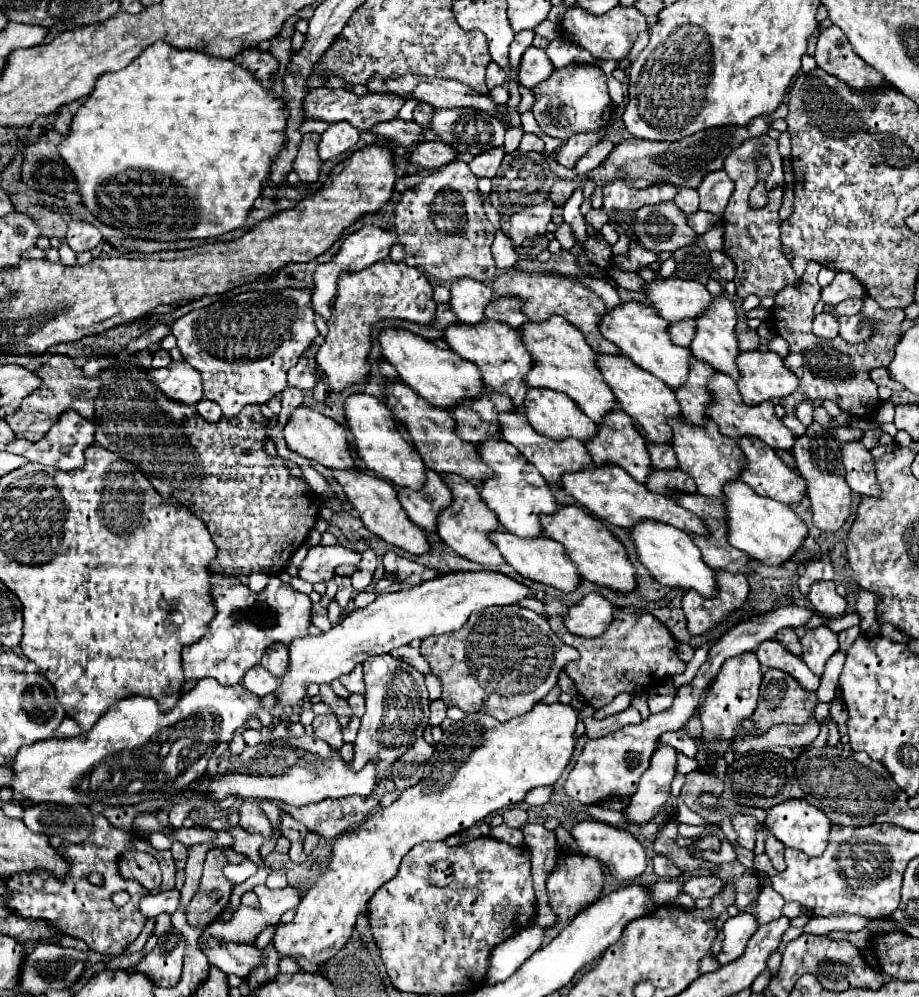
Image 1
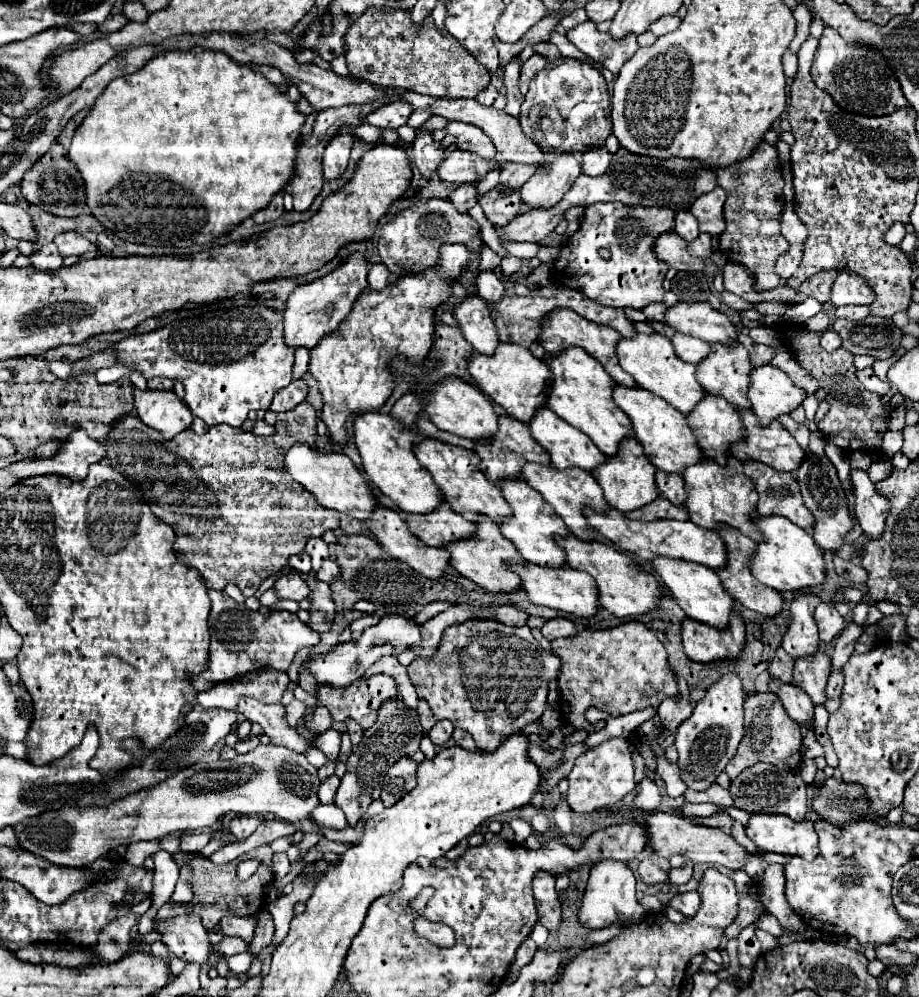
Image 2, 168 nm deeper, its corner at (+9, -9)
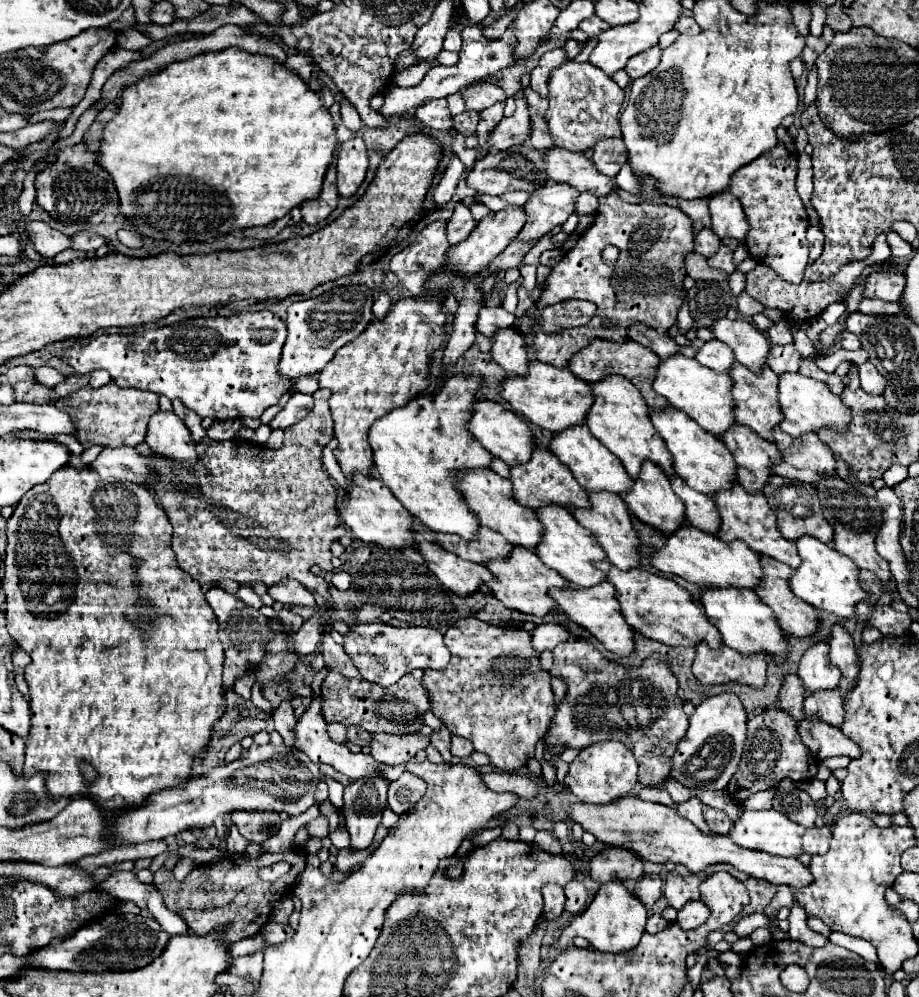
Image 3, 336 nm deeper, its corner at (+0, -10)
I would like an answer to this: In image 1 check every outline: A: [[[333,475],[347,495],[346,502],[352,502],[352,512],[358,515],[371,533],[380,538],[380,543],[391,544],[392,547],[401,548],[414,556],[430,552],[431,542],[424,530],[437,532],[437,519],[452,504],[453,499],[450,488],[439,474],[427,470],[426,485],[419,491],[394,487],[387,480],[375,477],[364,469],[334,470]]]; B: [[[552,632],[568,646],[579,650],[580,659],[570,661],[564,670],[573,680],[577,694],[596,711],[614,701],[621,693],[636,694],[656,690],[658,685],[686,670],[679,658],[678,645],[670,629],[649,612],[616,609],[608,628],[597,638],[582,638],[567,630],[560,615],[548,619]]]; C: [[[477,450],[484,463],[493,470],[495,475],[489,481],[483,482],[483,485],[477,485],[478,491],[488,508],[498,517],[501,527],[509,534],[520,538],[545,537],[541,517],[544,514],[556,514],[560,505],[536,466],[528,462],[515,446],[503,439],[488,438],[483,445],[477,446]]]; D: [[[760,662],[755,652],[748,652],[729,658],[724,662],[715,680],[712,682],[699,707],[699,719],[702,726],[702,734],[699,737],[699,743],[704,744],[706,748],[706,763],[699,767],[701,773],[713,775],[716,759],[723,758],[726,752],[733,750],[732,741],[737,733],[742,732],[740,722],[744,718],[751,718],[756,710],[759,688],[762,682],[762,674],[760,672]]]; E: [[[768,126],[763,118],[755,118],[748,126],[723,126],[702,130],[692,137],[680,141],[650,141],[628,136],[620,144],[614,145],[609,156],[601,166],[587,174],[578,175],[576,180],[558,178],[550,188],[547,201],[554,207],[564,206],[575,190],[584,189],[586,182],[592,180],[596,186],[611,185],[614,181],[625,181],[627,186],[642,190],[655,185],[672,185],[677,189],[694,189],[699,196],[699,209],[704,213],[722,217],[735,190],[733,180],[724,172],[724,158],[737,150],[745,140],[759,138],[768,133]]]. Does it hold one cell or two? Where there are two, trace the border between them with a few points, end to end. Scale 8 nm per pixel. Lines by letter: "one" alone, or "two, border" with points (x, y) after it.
A: two, border (398, 488), (396, 490), (397, 499), (401, 507), (406, 515), (423, 530)
B: one
C: one
D: one
E: two, border (722, 169), (711, 171), (699, 183), (697, 191)

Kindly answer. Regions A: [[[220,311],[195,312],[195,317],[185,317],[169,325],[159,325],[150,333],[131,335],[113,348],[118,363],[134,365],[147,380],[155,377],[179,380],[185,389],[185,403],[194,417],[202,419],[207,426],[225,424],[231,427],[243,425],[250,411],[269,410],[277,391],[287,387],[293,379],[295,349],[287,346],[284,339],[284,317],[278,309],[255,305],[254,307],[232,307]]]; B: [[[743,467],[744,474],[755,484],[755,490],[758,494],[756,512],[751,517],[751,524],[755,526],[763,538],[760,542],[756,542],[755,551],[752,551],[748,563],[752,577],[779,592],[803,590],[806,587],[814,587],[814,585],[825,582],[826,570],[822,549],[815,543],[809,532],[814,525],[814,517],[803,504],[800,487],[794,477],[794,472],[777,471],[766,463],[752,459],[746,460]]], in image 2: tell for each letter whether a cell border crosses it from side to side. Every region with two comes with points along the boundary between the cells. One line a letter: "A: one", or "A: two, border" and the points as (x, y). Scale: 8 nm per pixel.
A: one
B: two, border (755, 513), (762, 515), (781, 514), (808, 531)

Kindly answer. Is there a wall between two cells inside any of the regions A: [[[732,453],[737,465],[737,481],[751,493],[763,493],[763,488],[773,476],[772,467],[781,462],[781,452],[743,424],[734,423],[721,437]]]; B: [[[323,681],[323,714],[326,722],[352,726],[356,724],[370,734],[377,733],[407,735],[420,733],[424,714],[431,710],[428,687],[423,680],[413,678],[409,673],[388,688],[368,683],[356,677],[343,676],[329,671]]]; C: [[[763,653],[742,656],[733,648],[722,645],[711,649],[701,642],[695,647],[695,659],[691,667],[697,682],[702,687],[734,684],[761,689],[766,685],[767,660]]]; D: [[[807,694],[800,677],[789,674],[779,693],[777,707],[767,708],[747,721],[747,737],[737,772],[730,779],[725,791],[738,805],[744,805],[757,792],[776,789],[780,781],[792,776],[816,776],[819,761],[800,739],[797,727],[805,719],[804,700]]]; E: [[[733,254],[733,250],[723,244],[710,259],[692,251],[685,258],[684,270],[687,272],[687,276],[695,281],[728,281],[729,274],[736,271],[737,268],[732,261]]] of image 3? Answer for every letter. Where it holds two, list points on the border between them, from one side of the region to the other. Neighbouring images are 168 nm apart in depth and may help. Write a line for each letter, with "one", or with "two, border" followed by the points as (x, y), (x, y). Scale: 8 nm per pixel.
A: one
B: one
C: one
D: two, border (778, 706), (787, 712), (797, 725)
E: two, border (707, 259), (706, 262), (709, 266), (729, 273)

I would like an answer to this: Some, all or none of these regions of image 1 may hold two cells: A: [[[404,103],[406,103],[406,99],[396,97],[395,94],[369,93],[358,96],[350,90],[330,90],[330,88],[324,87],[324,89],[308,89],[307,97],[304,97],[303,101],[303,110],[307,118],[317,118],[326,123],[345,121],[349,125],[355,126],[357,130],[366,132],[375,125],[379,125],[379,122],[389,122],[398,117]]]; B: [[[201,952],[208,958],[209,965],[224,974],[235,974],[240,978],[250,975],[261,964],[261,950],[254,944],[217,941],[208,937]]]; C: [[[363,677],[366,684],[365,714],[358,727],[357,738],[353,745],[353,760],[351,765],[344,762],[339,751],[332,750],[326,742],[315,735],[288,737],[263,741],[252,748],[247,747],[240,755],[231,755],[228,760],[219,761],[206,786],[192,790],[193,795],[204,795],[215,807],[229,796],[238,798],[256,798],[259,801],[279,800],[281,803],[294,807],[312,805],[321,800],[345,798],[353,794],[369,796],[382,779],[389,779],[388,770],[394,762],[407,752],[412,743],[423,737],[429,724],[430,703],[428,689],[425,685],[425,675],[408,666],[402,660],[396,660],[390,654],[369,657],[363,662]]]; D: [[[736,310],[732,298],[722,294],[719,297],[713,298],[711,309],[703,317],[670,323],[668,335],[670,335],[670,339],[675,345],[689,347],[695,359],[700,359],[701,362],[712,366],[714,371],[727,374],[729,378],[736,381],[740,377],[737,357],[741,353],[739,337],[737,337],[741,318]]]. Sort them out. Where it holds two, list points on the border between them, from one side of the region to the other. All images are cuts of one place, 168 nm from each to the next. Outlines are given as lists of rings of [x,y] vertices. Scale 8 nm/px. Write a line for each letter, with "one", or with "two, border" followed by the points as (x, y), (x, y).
A: one
B: one
C: two, border (351, 765), (351, 768), (357, 771), (368, 761), (372, 761), (375, 764), (376, 785)
D: two, border (695, 319), (695, 333), (689, 346)

